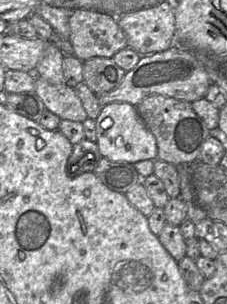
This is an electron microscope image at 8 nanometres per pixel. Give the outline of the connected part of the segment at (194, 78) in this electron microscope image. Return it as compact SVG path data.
M172 45L165 51L143 55L131 70L125 73L121 83L114 89L98 95L101 106L111 102L127 102L137 106L151 95L163 95L175 99L193 102L205 98L211 84L204 68L195 59L192 52L179 45Z

